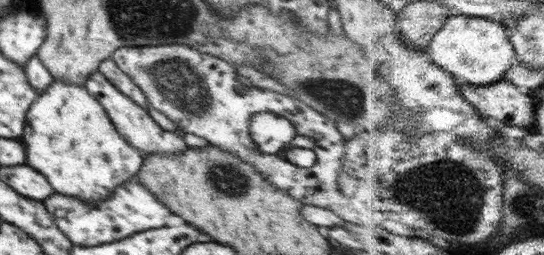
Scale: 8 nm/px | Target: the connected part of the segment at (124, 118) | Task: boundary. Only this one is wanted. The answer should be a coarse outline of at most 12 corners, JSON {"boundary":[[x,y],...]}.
{"boundary":[[96,71],[85,88],[145,157],[186,151],[184,138]]}

